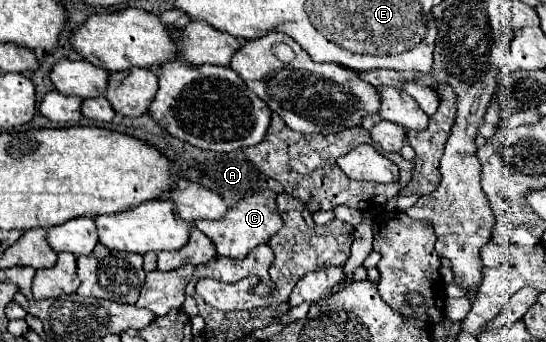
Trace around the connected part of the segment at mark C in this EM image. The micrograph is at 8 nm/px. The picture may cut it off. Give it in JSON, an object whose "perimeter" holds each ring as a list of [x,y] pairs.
{"perimeter":[[[261,190],[257,194],[245,196],[237,202],[237,206],[229,208],[227,216],[221,220],[197,220],[195,226],[207,234],[211,238],[211,242],[217,248],[219,256],[227,256],[227,258],[245,258],[255,246],[259,244],[267,244],[269,238],[281,228],[281,216],[277,212],[277,204],[275,204],[275,192],[271,190]]]}

